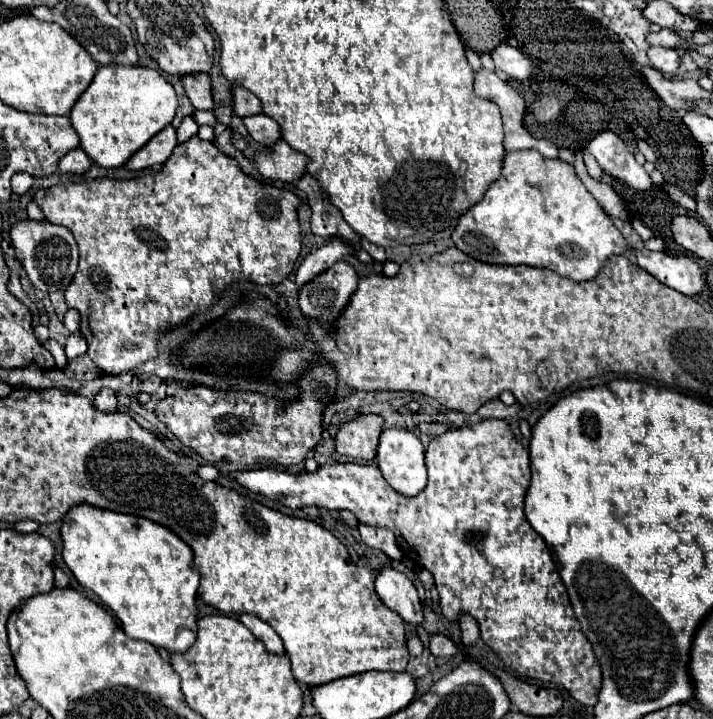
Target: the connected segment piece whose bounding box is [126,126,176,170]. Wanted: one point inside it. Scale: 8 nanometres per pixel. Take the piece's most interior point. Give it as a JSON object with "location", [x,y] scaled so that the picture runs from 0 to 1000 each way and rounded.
{"location":[220,211]}

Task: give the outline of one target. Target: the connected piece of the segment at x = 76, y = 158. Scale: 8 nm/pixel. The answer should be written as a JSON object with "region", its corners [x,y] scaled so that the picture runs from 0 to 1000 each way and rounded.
{"region":[[[107,206],[101,211],[95,211],[84,225],[81,225],[81,234],[84,239],[98,239],[98,242],[118,242],[123,239],[129,231],[126,220],[118,214],[118,209]]]}

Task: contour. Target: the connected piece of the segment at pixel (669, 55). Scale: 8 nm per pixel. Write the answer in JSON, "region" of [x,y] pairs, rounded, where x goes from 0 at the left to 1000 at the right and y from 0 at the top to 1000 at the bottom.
{"region":[[[912,64],[909,83],[917,97],[926,97],[928,103],[945,103],[954,92],[954,78],[945,67],[931,64]]]}

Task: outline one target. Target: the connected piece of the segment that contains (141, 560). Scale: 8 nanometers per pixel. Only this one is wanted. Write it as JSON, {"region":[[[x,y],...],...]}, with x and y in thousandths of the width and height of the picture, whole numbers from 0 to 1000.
{"region":[[[104,704],[87,729],[87,748],[90,748],[90,782],[109,804],[109,809],[129,821],[168,862],[168,871],[180,887],[210,893],[219,901],[230,901],[238,910],[255,910],[275,893],[278,876],[278,809],[281,798],[269,787],[272,768],[269,762],[238,734],[196,720],[188,715],[168,715],[137,709],[132,704]]]}

